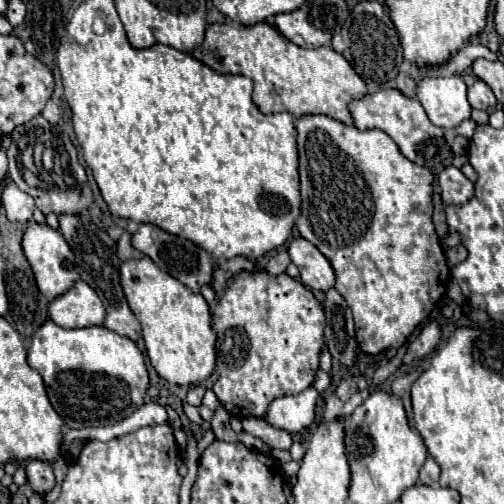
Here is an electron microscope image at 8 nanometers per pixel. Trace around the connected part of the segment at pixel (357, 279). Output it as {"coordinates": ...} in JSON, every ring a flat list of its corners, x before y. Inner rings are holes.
{"coordinates":[[306,115,302,119,296,119,296,131,298,131,298,153,300,153,300,191,302,191,302,215,296,223,300,235,304,239,308,239,314,247,318,247,318,251,332,263,334,271,336,271,336,289,344,295,346,303,352,307,354,313,354,323,356,323,356,341,358,347,368,353,368,355,378,355,384,353,388,347,402,347,408,337,418,329,420,323,424,323,430,315,430,311,436,307,436,303,446,295,448,289,448,281,450,281,450,267,446,265,446,257,444,251,440,247,440,239,434,231,432,225,432,183,434,183,434,175,430,173,430,169,420,167,416,163,412,163,410,159,406,159,398,145,380,129,370,129,370,131,360,131,356,127,348,127,332,117,326,115]]}

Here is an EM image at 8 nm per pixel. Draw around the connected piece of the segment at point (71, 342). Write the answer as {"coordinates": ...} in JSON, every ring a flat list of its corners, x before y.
{"coordinates":[[48,319,32,337,32,345,28,349,28,363,42,375,52,407,70,429,114,425,132,415,144,403,144,395,148,391,148,371,142,351,132,339,120,337,106,327,64,329]]}

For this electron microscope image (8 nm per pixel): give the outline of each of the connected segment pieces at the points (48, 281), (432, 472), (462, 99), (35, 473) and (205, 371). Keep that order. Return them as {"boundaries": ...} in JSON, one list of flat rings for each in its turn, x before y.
{"boundaries":[[[30,221,26,231,24,231,22,247,24,247,26,259,28,259,28,263,30,263,32,271,34,271,38,289,48,301,54,301,56,297,64,295,68,289,74,287,74,283,78,281,80,275,78,275,78,267,76,267,74,255,72,255,70,247,68,247,68,243,66,243,66,239,62,237,60,231,54,231,48,225,38,225,38,223]],[[428,457,424,467,420,469,420,483,436,487,438,485,438,477,440,477,440,467,438,467,438,463,432,457]],[[460,75,424,77,418,81,418,101,426,109,430,121,444,129,458,127,472,111,466,99,466,83]],[[28,461,26,465,26,475,28,475,28,483,36,493,50,493,56,485,54,473,52,473,52,465,46,461]],[[150,257,124,261,120,265,120,285,132,313,142,323,142,337,146,343,148,359,158,371,158,375,168,383,176,383,176,385,202,383,214,371,214,365,216,365,216,349,214,349,216,335,212,331,212,319,210,319,210,309,206,299,202,295,196,295,194,291,188,291,188,287,184,287,180,281,160,271]]]}

